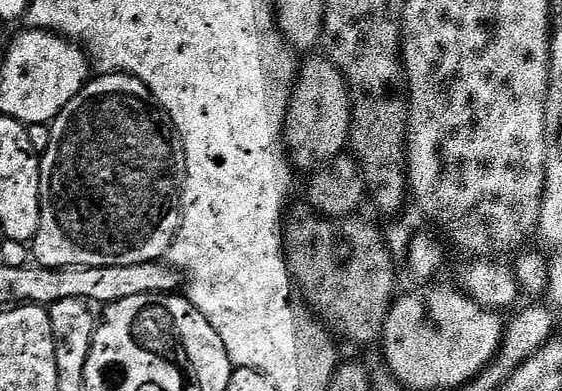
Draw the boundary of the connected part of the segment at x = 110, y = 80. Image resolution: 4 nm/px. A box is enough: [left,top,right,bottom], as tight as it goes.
[33,73,184,269]

